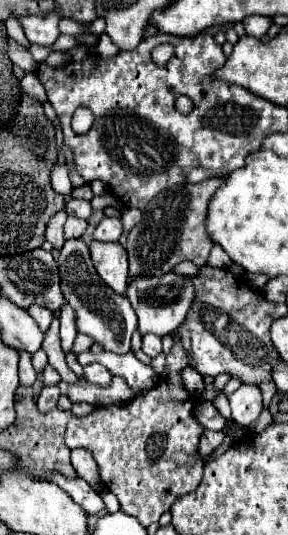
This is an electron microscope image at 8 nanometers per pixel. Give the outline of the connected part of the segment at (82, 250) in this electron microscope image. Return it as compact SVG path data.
M67 240L61 248L59 260L59 276L61 276L61 290L65 294L67 304L77 312L77 328L95 338L97 344L103 344L105 350L127 354L131 350L131 334L137 328L137 316L127 300L127 296L113 292L95 272L89 246L83 240Z

